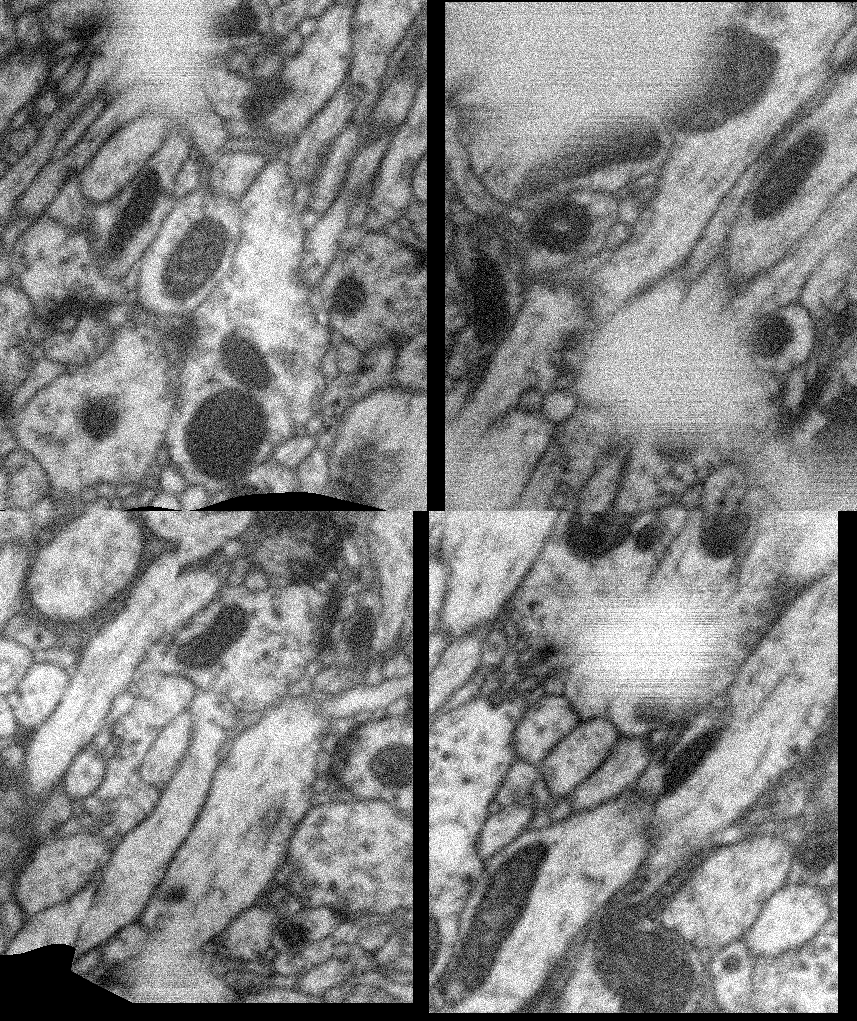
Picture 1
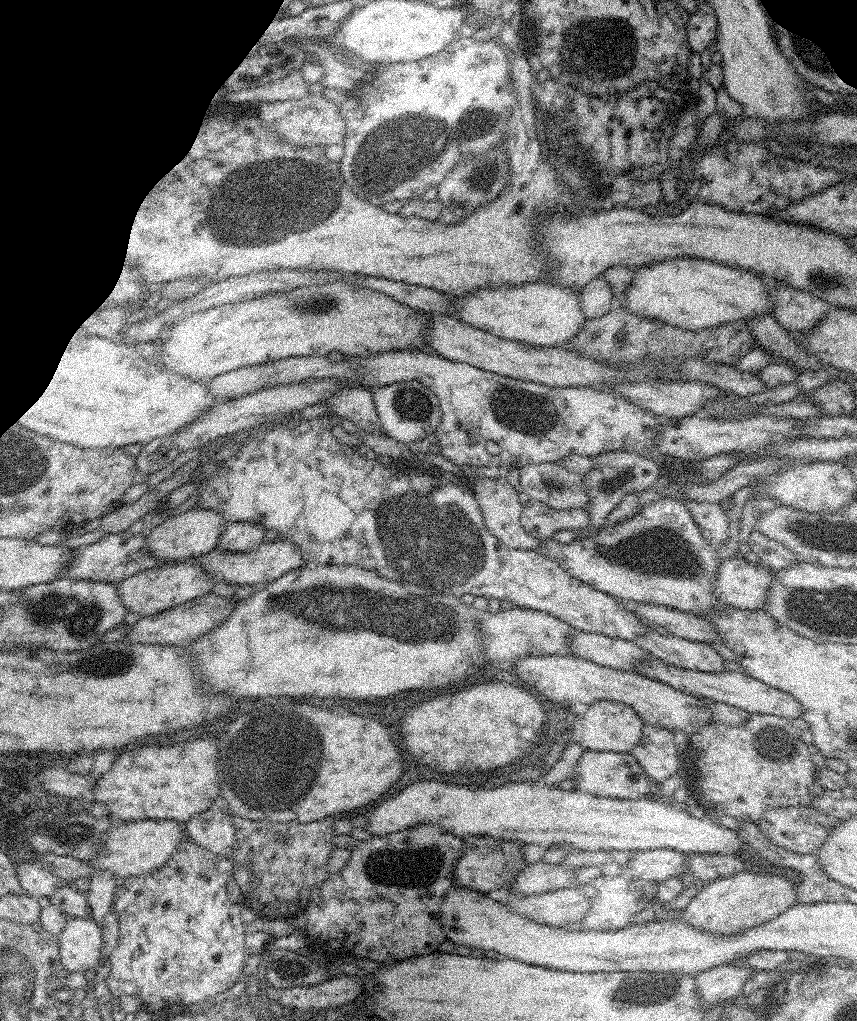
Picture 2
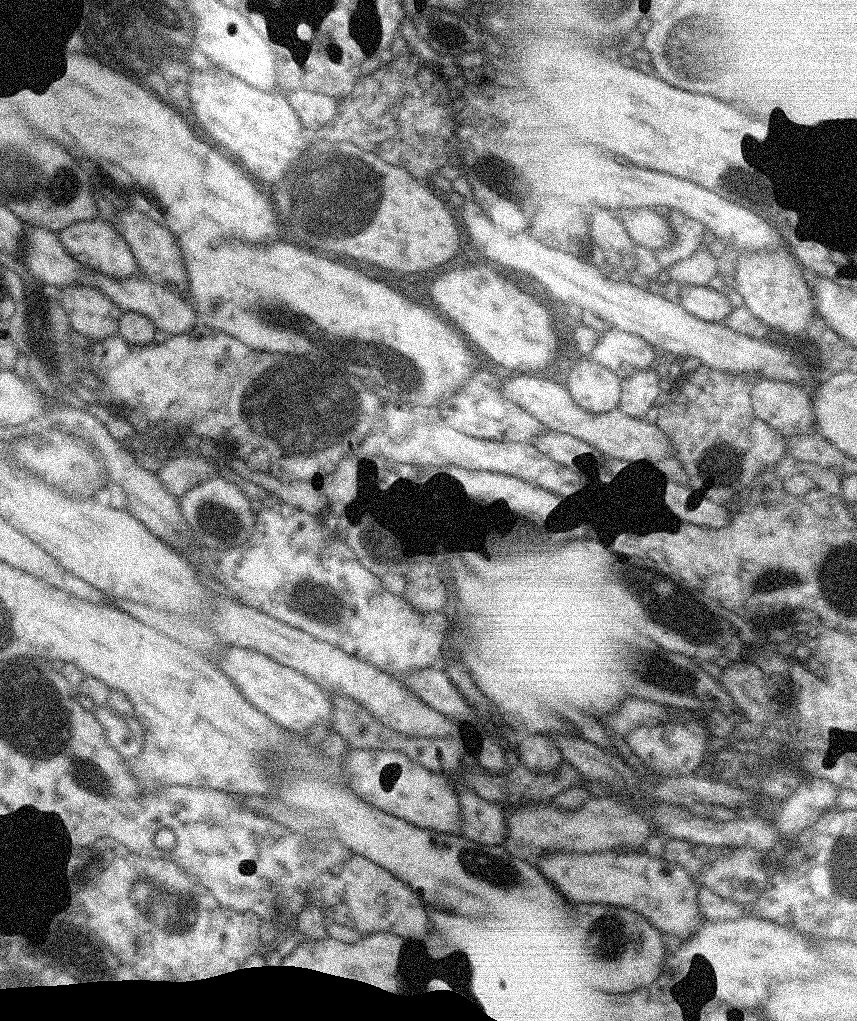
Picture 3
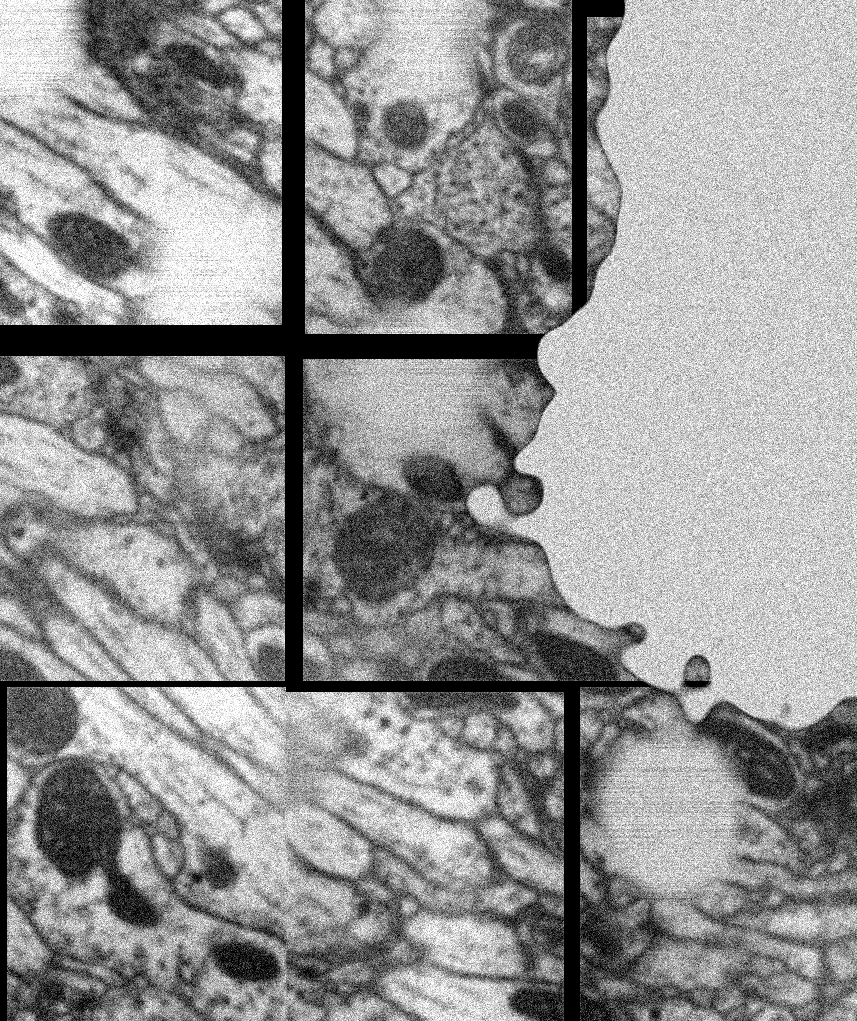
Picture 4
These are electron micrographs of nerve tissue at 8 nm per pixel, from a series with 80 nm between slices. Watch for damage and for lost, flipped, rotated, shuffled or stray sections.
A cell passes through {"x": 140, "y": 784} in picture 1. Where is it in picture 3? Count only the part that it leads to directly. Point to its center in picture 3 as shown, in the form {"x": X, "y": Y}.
{"x": 689, "y": 234}

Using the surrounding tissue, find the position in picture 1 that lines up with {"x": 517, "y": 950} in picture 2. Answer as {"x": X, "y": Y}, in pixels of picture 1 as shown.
{"x": 209, "y": 766}

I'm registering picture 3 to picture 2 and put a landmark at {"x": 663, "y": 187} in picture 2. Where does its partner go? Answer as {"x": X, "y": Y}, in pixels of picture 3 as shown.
{"x": 301, "y": 837}

